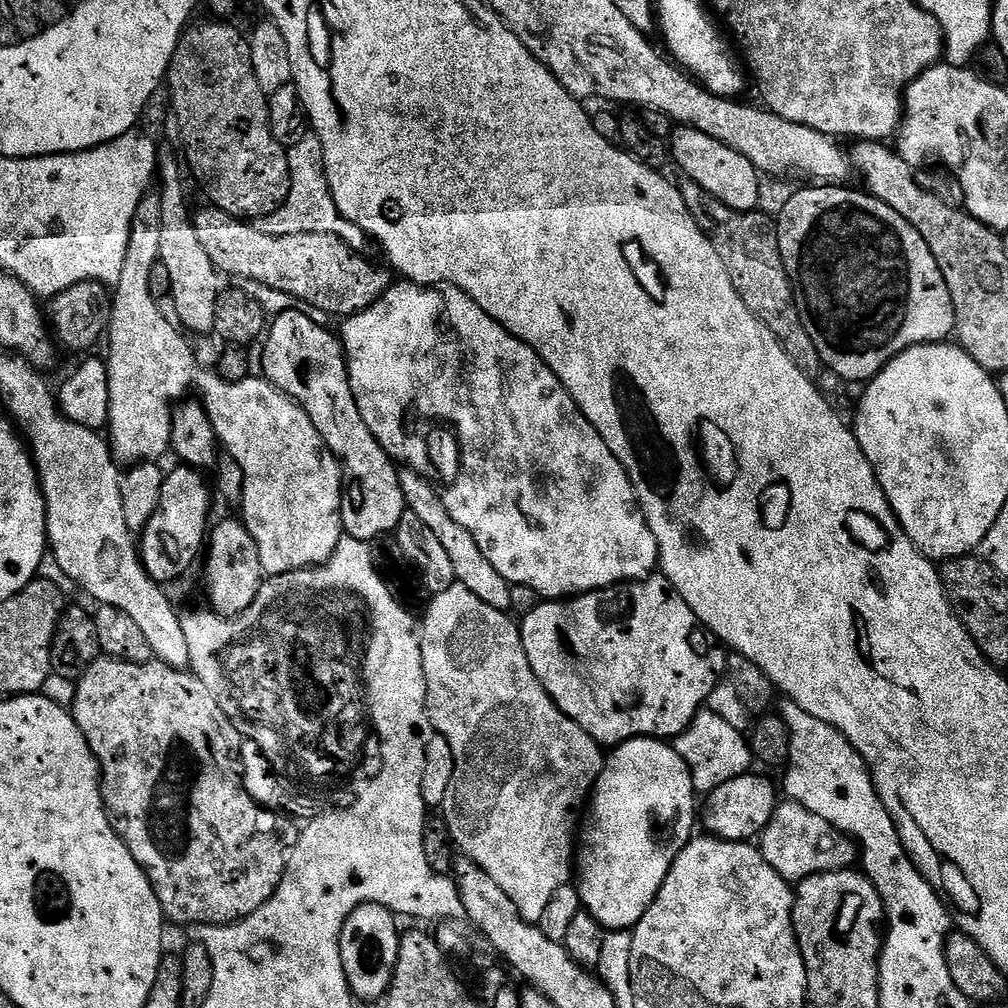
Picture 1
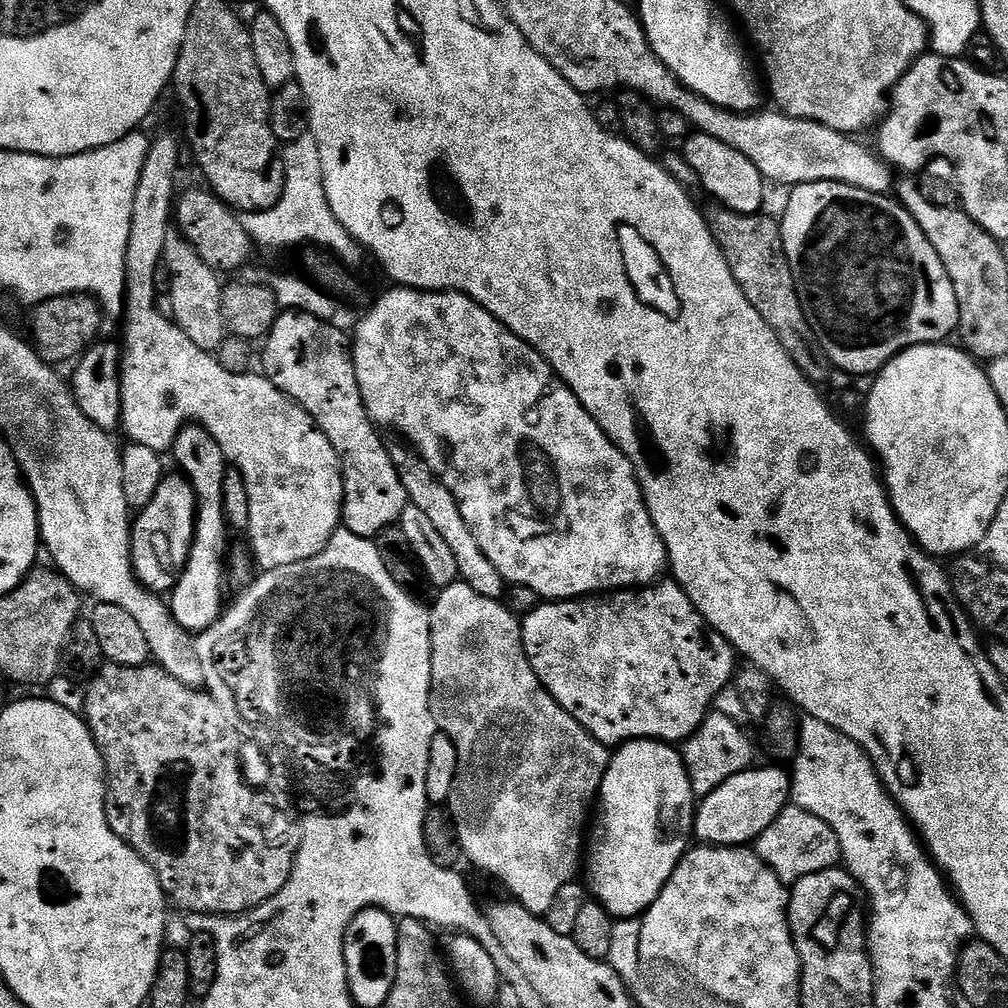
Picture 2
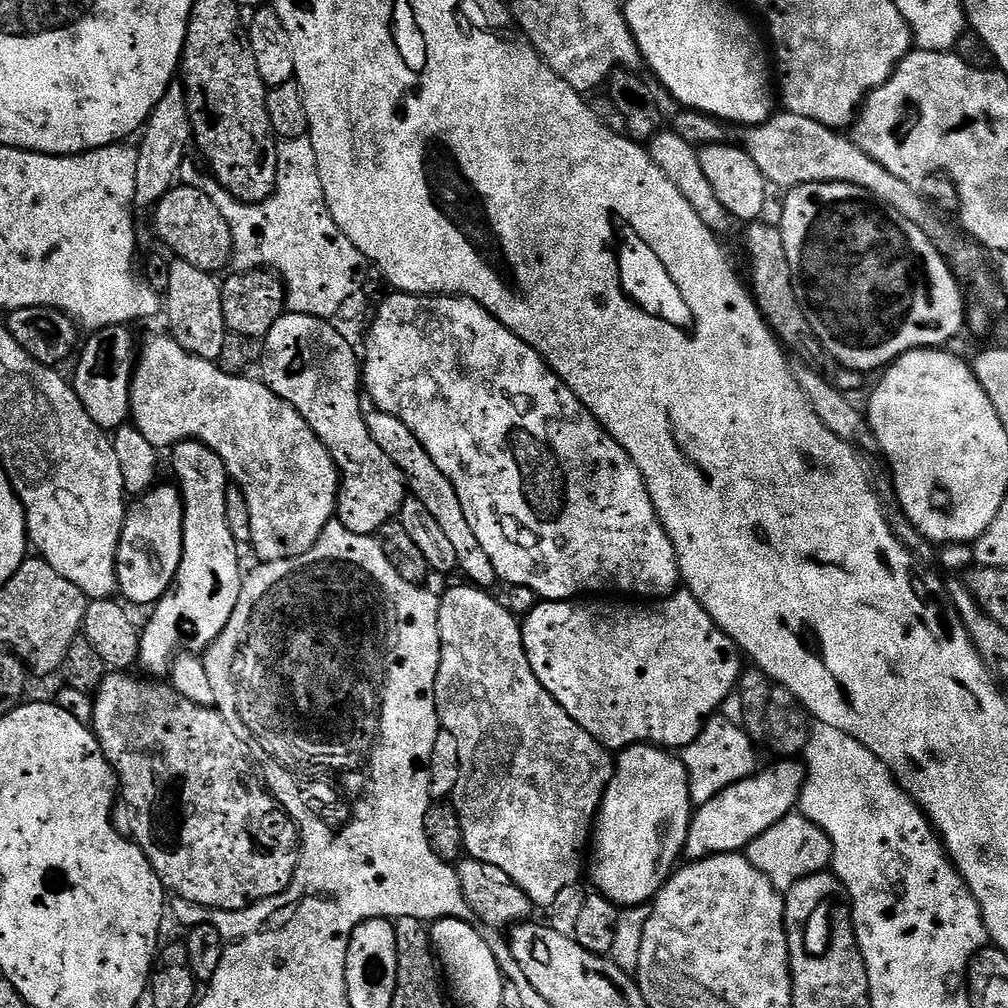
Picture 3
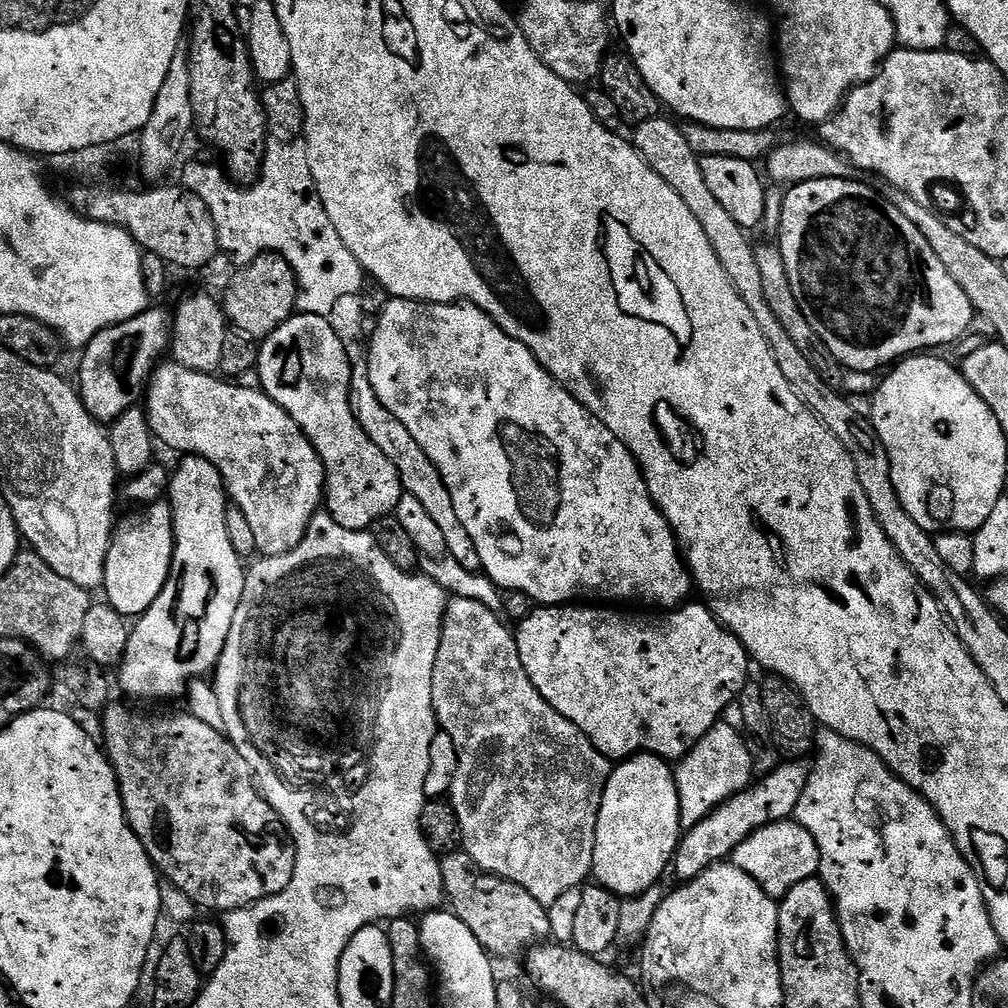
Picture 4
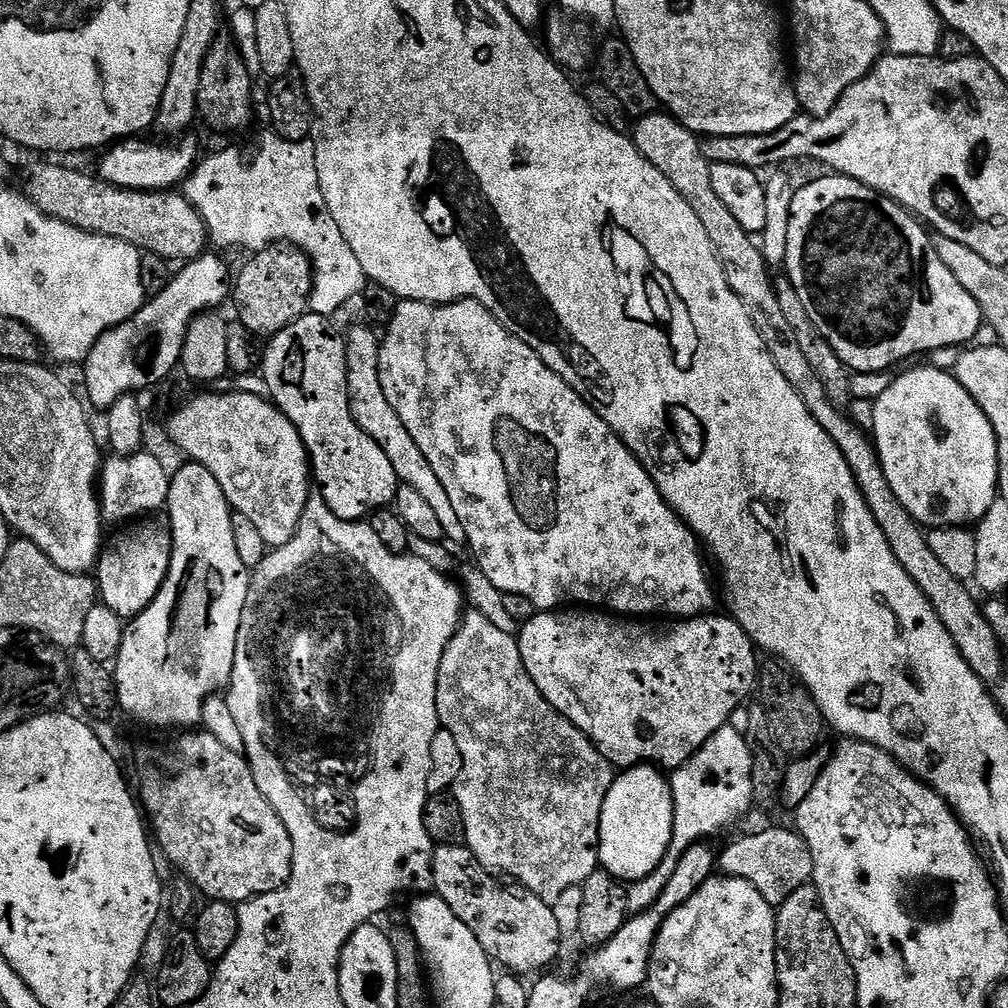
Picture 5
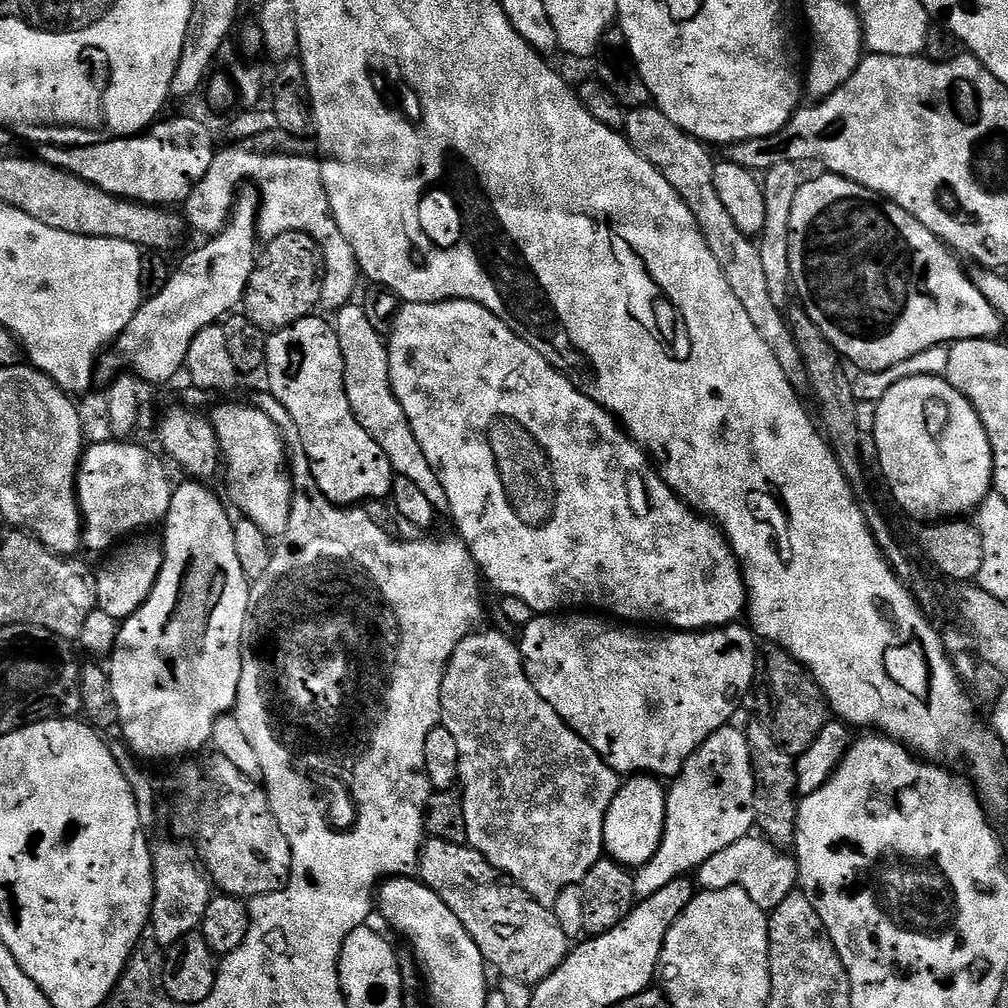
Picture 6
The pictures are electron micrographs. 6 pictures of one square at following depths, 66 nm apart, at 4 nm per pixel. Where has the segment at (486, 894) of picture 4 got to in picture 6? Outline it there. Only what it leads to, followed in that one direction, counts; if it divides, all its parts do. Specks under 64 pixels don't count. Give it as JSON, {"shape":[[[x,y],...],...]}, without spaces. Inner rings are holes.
{"shape":[[[425,839],[420,850],[418,876],[454,910],[454,918],[474,938],[485,965],[496,967],[501,977],[535,986],[567,958],[570,941],[562,934],[555,911],[549,905],[539,904],[523,886],[498,872],[477,848]]]}

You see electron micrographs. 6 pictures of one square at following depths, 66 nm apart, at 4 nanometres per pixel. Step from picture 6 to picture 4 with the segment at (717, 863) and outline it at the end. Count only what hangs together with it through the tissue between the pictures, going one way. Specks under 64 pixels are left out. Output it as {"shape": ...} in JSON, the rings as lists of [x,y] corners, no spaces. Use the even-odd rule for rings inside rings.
{"shape":[[[792,818],[774,821],[756,832],[750,833],[732,852],[730,860],[731,863],[738,866],[738,870],[746,870],[746,874],[750,874],[750,878],[757,880],[762,886],[762,890],[766,890],[766,894],[770,894],[774,898],[784,897],[791,888],[798,886],[798,882],[811,880],[820,871],[820,851],[818,842],[814,842],[814,834],[810,834],[810,830],[806,830]]]}

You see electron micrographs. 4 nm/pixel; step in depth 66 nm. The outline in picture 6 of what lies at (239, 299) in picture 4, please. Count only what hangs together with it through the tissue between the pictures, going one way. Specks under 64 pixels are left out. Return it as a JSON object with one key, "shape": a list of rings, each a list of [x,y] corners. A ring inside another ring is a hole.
{"shape":[[[287,232],[263,245],[242,301],[243,315],[271,334],[313,315],[321,307],[324,255],[305,232]]]}

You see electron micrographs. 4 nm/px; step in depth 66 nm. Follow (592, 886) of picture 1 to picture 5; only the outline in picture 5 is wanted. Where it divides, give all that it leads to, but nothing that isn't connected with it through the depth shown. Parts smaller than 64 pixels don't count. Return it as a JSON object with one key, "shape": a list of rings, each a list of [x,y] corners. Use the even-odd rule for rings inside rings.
{"shape":[[[651,764],[625,768],[613,779],[602,806],[599,867],[621,882],[646,878],[667,854],[673,830],[674,798],[669,777]]]}

